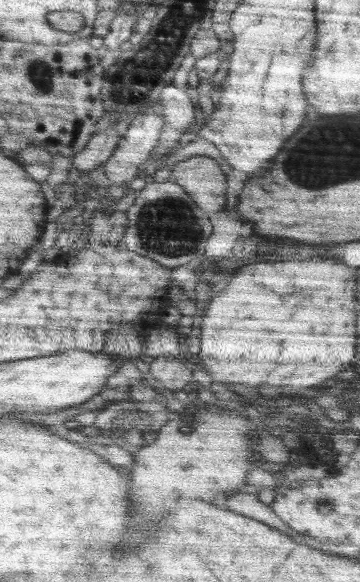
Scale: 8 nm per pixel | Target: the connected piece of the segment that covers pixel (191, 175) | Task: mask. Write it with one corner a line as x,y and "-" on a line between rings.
192,156
173,168
172,180
182,184
200,208
211,214
224,210
228,176
217,160
208,156

